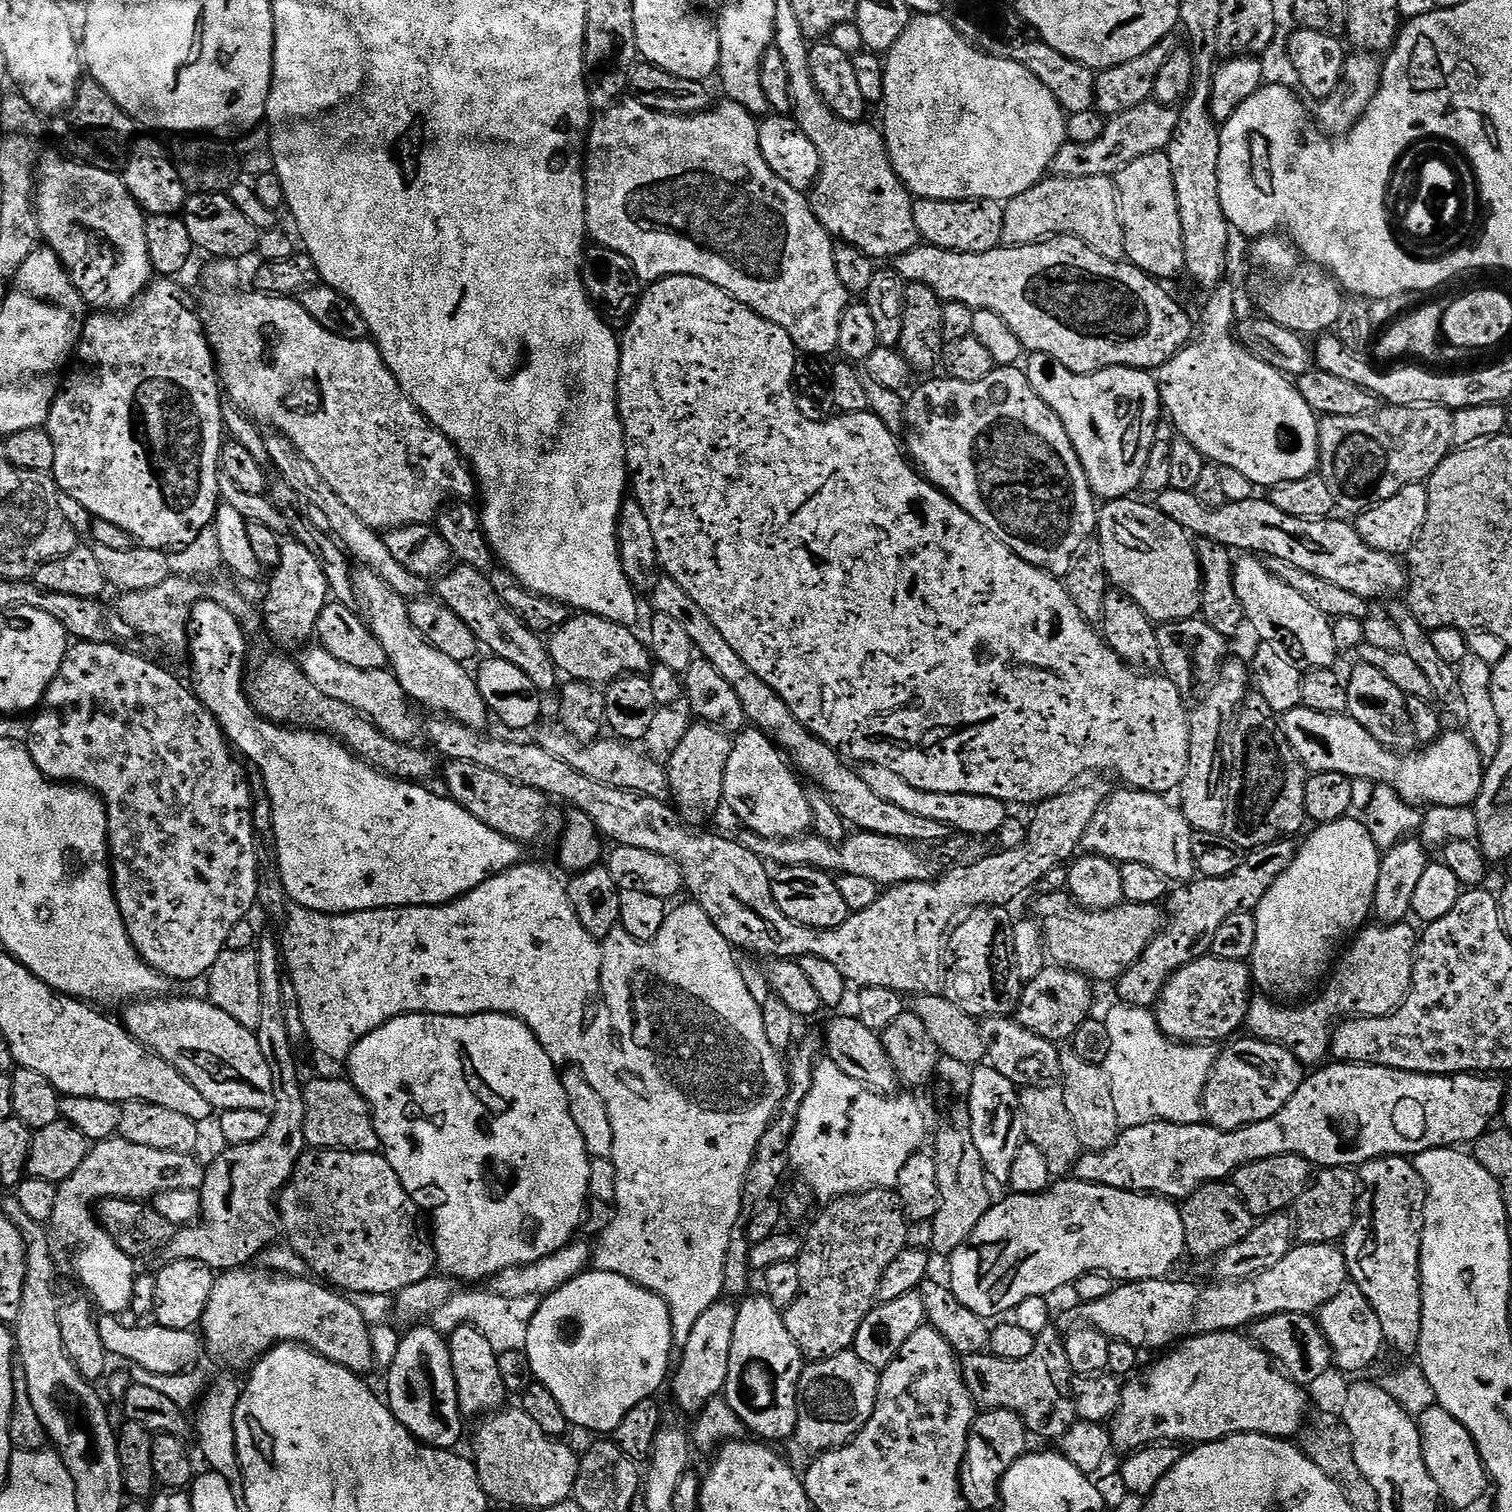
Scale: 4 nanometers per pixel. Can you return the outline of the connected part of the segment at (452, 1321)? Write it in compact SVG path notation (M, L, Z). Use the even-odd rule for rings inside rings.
M460 1290L450 1298L450 1302L446 1302L446 1306L442 1306L442 1310L433 1313L430 1324L437 1332L445 1334L451 1334L455 1328L463 1324L474 1326L482 1330L482 1335L490 1342L490 1346L494 1346L497 1354L506 1350L524 1350L528 1327L538 1310L540 1301L539 1296L502 1298L488 1290L485 1292Z

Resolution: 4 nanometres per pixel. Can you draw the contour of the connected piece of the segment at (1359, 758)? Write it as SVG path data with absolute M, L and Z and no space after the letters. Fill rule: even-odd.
M1301 706L1283 713L1282 723L1290 746L1294 746L1294 754L1298 754L1298 758L1309 773L1333 772L1334 774L1346 774L1353 781L1371 780L1375 785L1392 787L1402 799L1413 806L1472 806L1480 796L1486 761L1480 756L1467 731L1445 731L1433 744L1421 747L1419 751L1415 750L1408 755L1400 755L1380 745L1347 714L1342 716L1318 714L1318 710L1310 710Z

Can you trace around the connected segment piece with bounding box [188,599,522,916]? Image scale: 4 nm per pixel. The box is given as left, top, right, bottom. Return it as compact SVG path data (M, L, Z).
M200 600L190 614L188 638L190 641L188 656L190 661L192 660L191 687L202 702L202 706L206 706L206 710L218 722L220 729L224 731L224 737L228 739L229 745L251 767L257 768L264 775L266 790L270 794L270 802L274 810L274 834L278 838L278 866L282 870L284 889L288 891L288 899L293 905L306 910L321 912L323 916L349 916L351 912L369 912L379 908L435 908L441 904L450 904L452 901L460 899L466 893L473 892L475 888L482 886L482 882L486 882L491 876L497 876L499 872L507 872L508 869L521 863L521 845L515 844L514 841L502 834L498 834L498 830L490 830L490 826L478 822L478 818L474 818L474 814L470 814L461 804L456 803L447 795L435 796L424 784L414 784L406 780L395 780L392 776L385 776L384 773L379 772L376 768L371 768L358 757L353 756L339 740L334 740L323 732L293 730L287 726L271 724L270 721L257 716L256 711L252 708L252 703L248 701L242 683L242 673L246 668L246 657L249 655L246 640L248 638L240 620L234 618L234 614L230 614L230 610L226 610L224 606L214 603L212 600Z

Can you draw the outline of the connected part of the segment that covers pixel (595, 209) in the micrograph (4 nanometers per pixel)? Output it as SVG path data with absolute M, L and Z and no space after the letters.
M624 98L603 114L597 115L592 121L592 127L588 129L584 158L588 235L599 247L609 248L630 258L641 281L655 282L671 276L702 278L726 290L726 294L742 302L742 306L754 310L754 314L774 322L774 326L782 326L782 330L790 334L790 338L801 353L831 357L838 346L838 326L842 323L842 314L850 303L850 293L838 279L838 270L834 270L834 237L824 229L822 222L818 222L809 197L794 190L794 186L789 186L787 182L782 182L782 178L778 178L778 174L770 170L766 158L762 158L762 146L758 146L760 125L757 117L751 116L745 108L738 106L733 100L725 99L723 103L709 107L707 112L699 112L697 116L675 116L669 112L656 112L653 108L647 108L635 98Z

